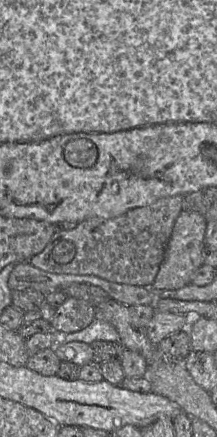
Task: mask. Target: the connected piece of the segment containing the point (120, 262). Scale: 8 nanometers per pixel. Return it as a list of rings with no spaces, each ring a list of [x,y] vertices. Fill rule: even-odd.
[[[184,195],[163,197],[112,219],[91,218],[76,227],[54,233],[46,247],[29,263],[46,272],[94,275],[119,284],[151,287],[163,261]]]

